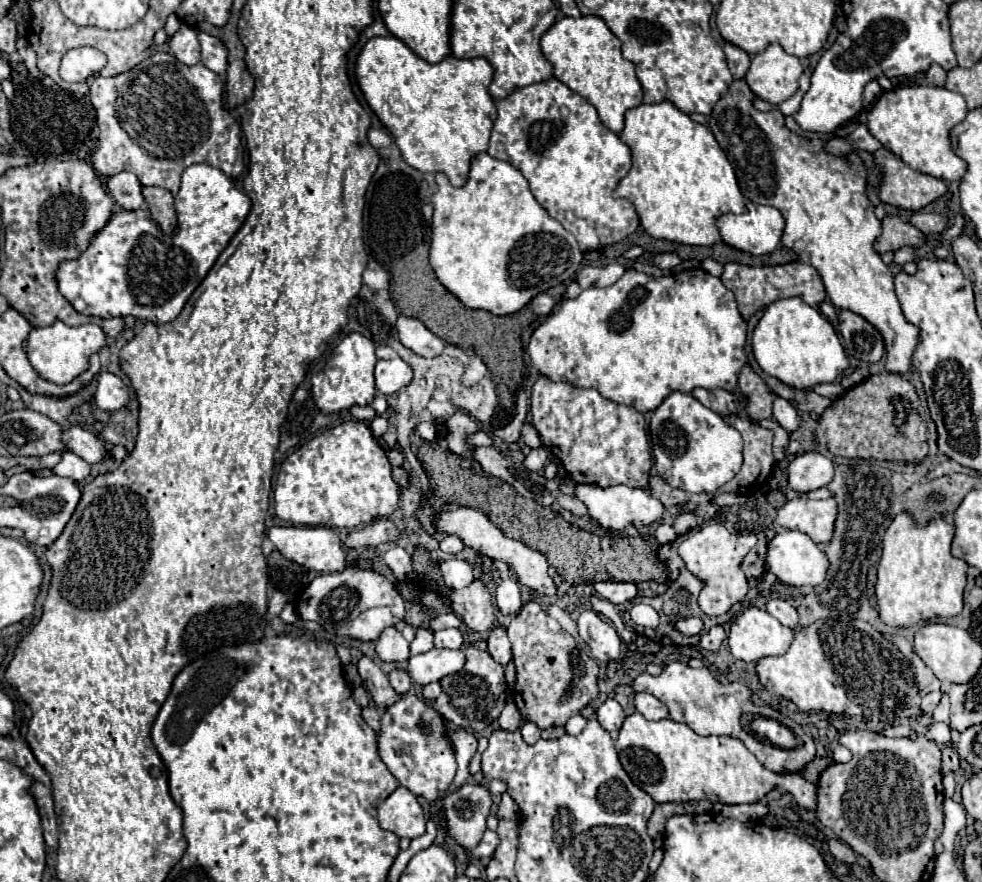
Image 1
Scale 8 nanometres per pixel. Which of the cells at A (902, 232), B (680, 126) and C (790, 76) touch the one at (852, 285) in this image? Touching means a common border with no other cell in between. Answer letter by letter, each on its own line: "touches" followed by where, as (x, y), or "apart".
A: touches (876, 238)
B: touches (727, 159)
C: touches (749, 86)

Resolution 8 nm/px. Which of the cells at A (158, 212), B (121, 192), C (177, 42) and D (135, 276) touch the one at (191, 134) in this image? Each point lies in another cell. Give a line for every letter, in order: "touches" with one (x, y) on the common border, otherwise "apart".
A: touches (160, 186)
B: touches (126, 171)
C: touches (181, 62)
D: touches (206, 164)

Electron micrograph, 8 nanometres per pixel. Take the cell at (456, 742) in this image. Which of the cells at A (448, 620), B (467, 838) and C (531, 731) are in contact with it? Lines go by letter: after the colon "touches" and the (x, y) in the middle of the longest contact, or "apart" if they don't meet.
A: apart
B: touches (458, 787)
C: apart

